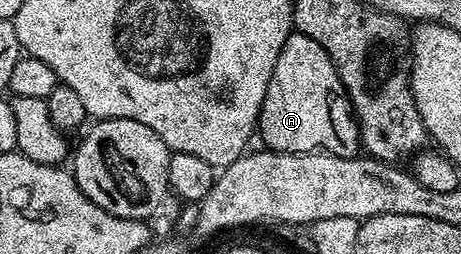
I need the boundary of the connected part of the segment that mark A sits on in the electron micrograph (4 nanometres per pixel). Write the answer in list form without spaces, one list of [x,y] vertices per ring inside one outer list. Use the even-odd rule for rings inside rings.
[[[296,31],[289,34],[279,59],[275,59],[275,71],[271,71],[271,83],[267,83],[267,95],[257,116],[256,132],[266,150],[275,153],[315,153],[324,151],[336,157],[355,157],[361,149],[361,133],[357,130],[357,117],[353,105],[345,94],[343,83],[331,63],[331,55],[307,35]]]

